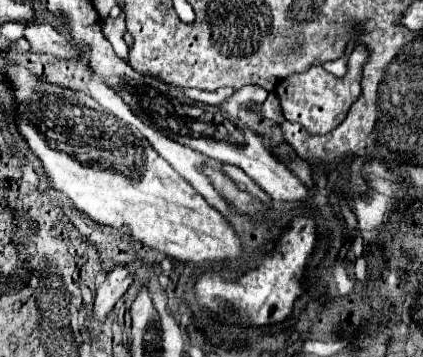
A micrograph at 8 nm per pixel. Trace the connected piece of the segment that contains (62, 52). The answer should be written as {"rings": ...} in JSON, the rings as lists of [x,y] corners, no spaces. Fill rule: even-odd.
{"rings":[[[33,23],[25,29],[25,39],[31,43],[33,51],[53,53],[61,59],[77,59],[83,55],[83,49],[67,41],[55,27],[47,23]]]}

